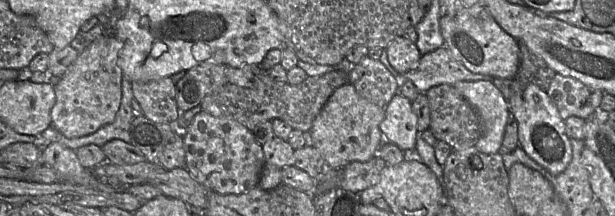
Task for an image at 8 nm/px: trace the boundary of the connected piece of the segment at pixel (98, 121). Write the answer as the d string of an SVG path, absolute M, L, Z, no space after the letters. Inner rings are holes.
M111 32L99 36L81 52L69 70L55 83L56 101L51 109L51 126L67 138L78 138L96 132L115 120L122 98L123 72L119 66L119 53L123 43Z

